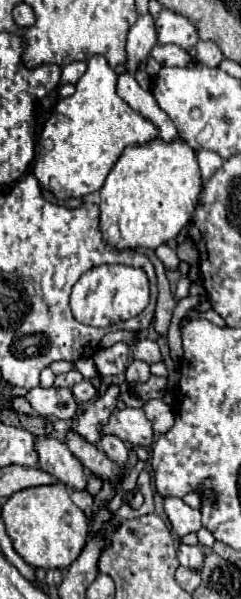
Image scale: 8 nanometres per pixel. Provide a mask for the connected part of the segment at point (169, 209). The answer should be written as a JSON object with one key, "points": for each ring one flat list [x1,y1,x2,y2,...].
{"points":[[154,138,140,146,128,146,114,168,110,170,100,196,100,228,106,238,110,224,118,224,120,238,118,250,124,248,158,248,164,242,172,242,178,232,190,222,194,204,202,188,200,168,196,152,182,140,164,142]]}

